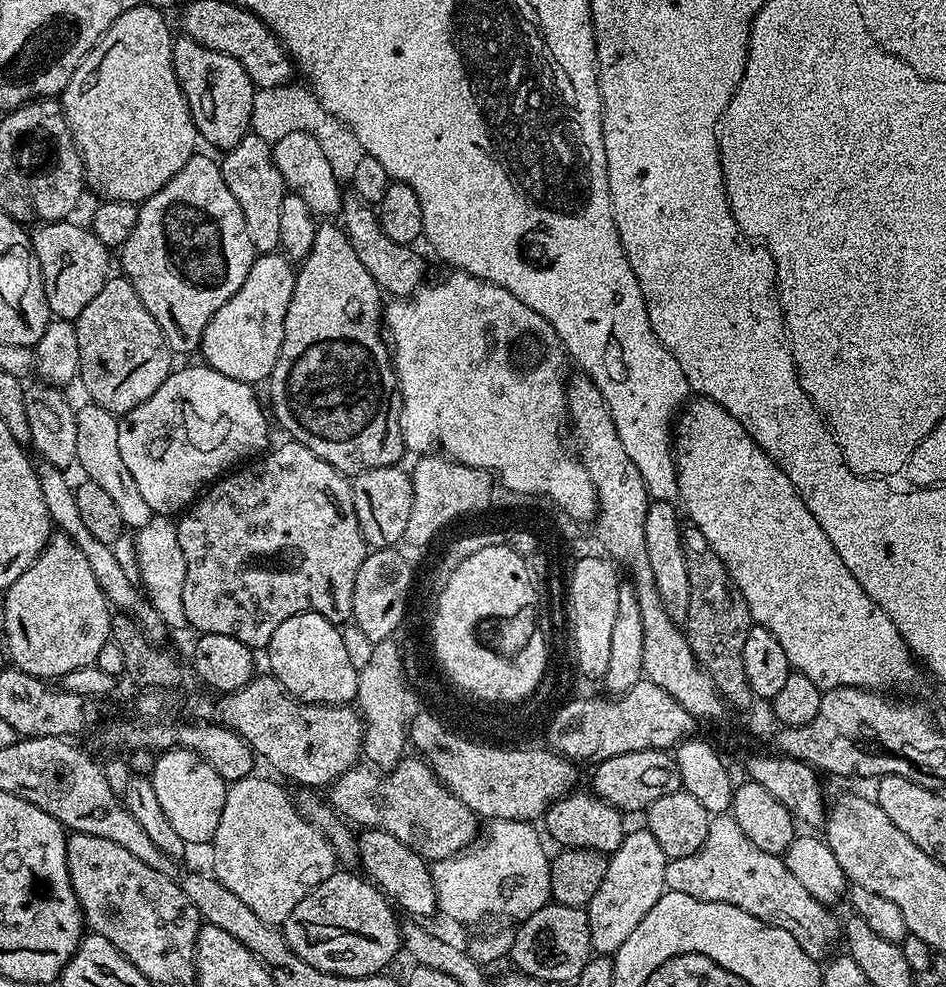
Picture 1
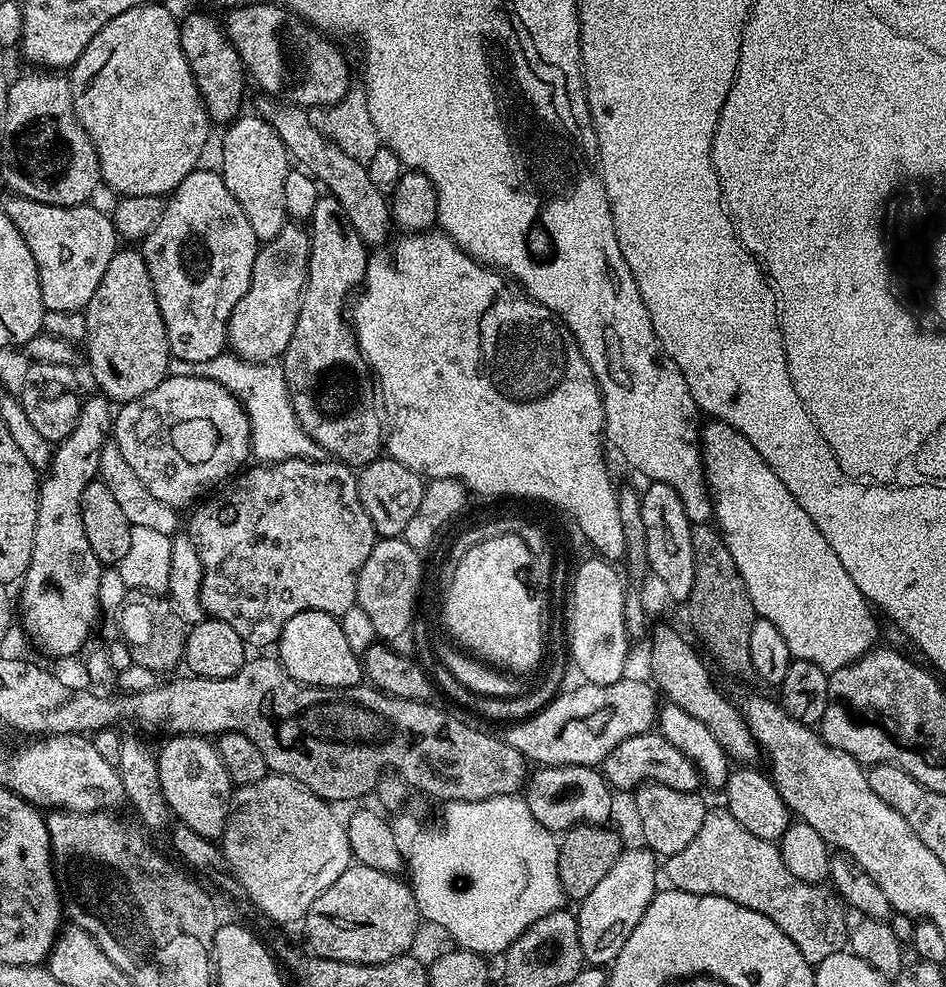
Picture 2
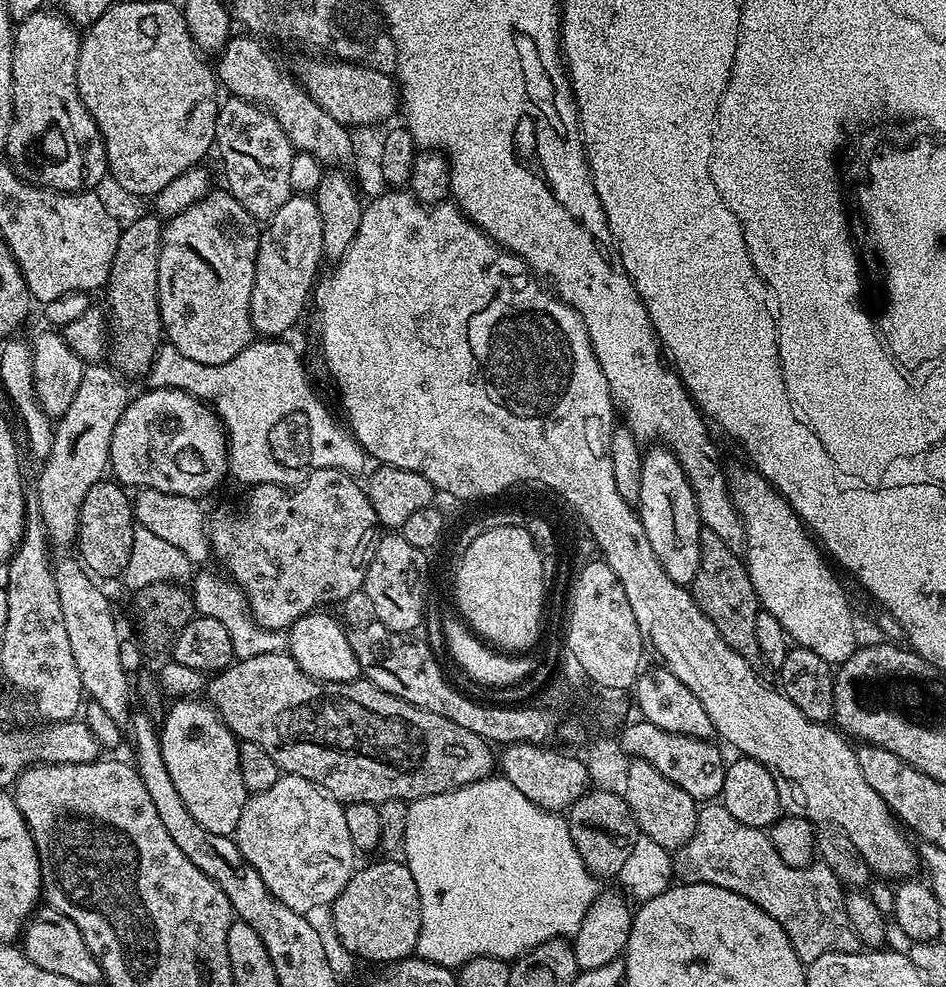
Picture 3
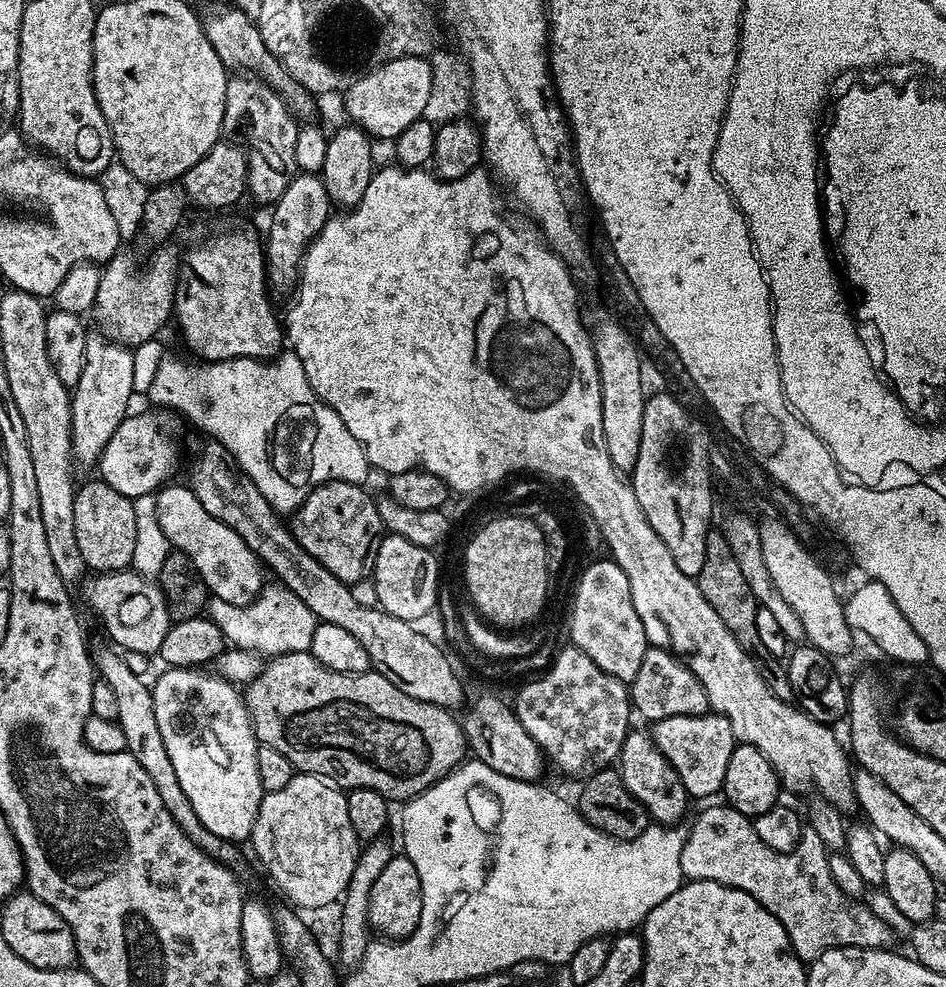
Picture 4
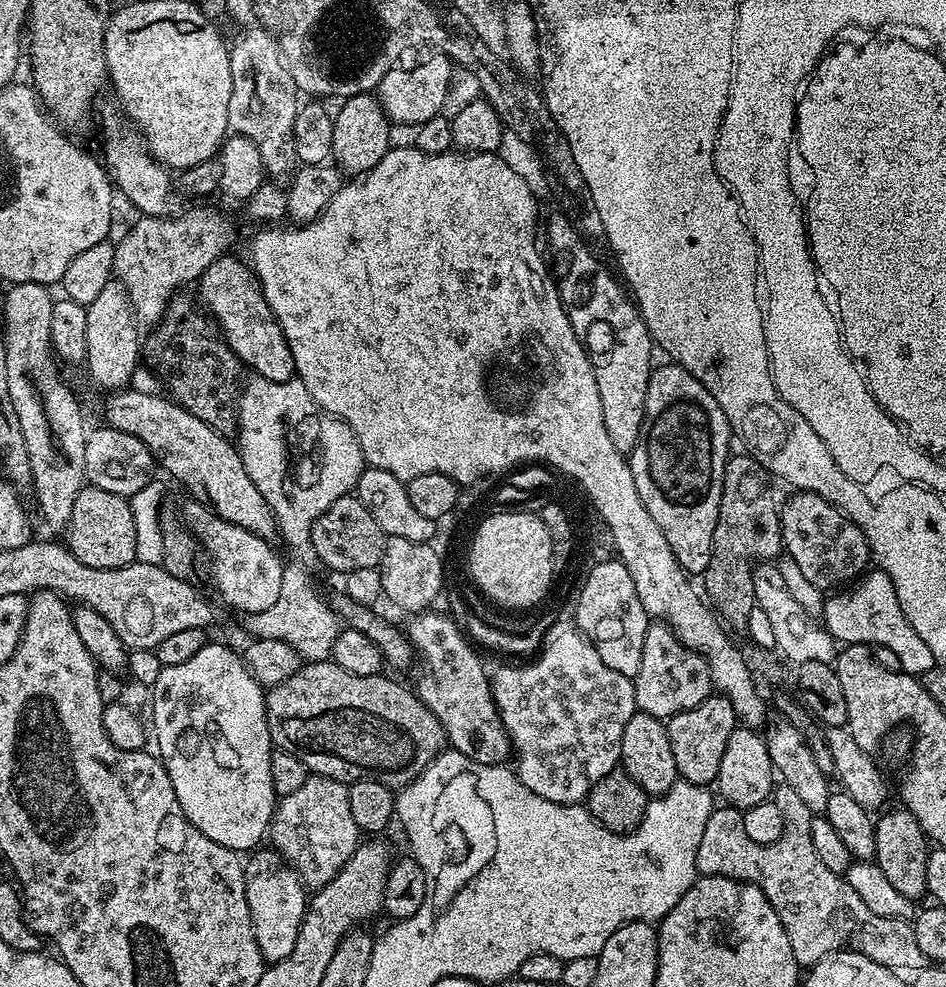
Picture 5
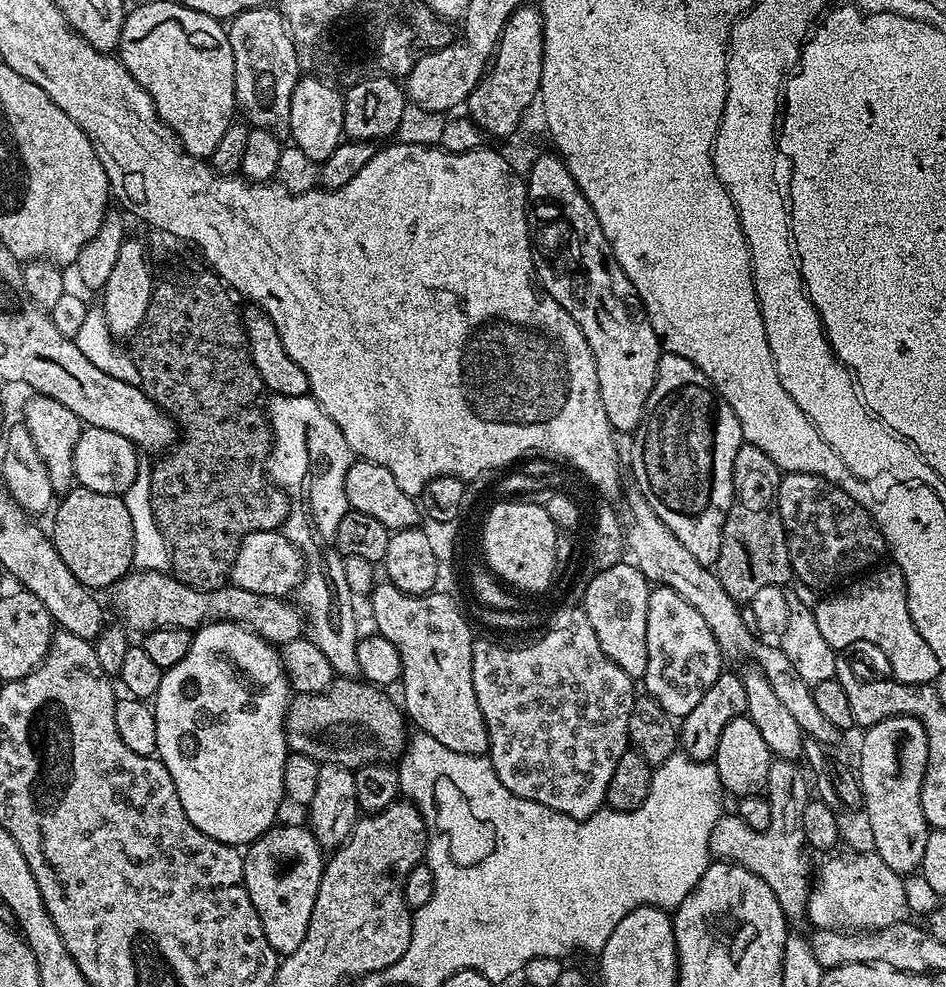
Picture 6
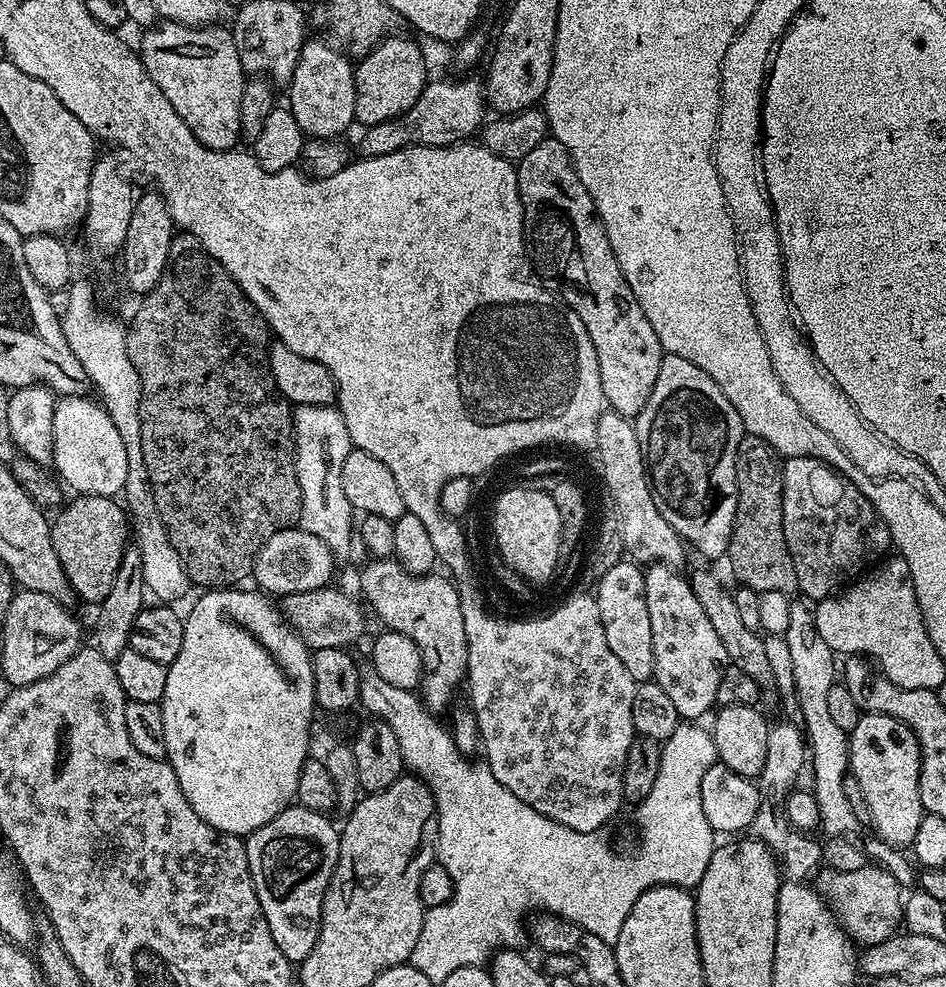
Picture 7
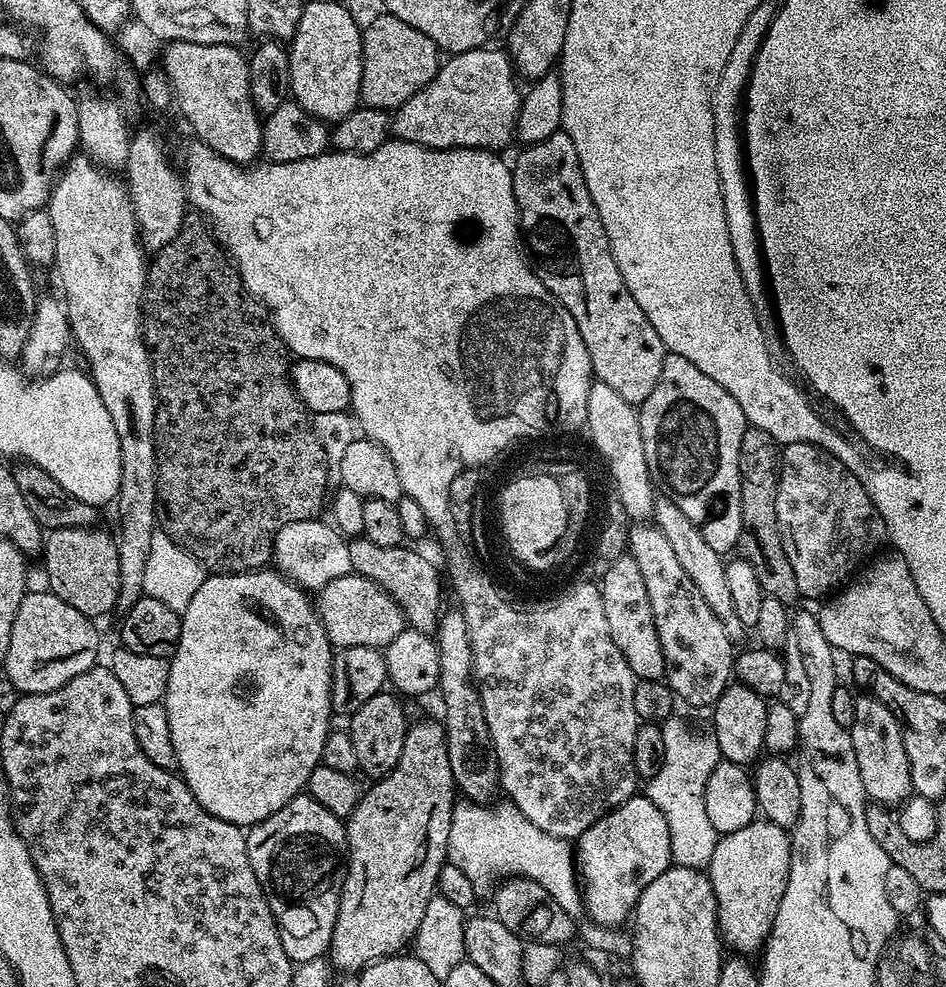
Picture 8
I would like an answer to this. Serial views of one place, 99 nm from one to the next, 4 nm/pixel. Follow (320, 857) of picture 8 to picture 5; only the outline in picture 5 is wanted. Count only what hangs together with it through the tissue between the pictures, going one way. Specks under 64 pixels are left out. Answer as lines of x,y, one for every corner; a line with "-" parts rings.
268,846
264,847
253,851
247,857
244,865
244,885
258,950
262,950
265,961
275,962
284,960
286,954
294,950
294,942
298,942
298,930
304,920
304,911
308,909
310,896
295,868
279,852

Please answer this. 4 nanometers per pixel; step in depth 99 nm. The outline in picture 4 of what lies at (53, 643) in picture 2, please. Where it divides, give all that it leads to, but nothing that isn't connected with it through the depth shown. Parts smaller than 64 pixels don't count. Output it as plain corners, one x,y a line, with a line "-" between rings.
103,334
89,335
86,342
86,362
82,366
82,378
71,389
72,398
72,458
77,465
99,461
102,450
114,430
129,415
128,403
136,388
136,360
133,349
116,344

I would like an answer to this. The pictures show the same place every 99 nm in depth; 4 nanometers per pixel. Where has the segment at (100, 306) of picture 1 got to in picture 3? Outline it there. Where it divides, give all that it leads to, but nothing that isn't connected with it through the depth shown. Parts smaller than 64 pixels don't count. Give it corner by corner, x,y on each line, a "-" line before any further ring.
155,214
140,216
120,229
118,250
106,285
106,326
110,331
111,367
125,377
143,377
162,347
164,323
160,321
158,258
163,233
164,224

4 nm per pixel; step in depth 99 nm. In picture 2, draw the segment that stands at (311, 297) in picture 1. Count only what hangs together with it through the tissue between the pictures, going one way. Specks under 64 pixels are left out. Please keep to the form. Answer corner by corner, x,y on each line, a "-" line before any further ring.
327,194
321,195
318,206
314,206
314,214
310,217
310,239
312,241
312,249
310,250
310,258
308,259
308,281
304,287
302,294
302,302
298,310
298,322
294,326
294,338
290,338
290,346
286,346
282,357
282,367
284,369
284,377
286,378
286,386
288,393
292,399
294,406
294,414
298,418
300,425
308,434
315,444
321,448
329,457
335,458
339,463
349,466
363,466
369,464
370,461
377,459
382,452
382,420
376,417
376,412
372,409
372,396
368,393
368,380
370,384
370,369
364,362
364,356
360,353
360,348
356,344
356,333
352,331
349,317
346,315
346,304
344,308
344,295
357,286
363,285
364,275
368,269
370,259
369,249
362,242
362,238
358,238
358,230
354,230
354,226
350,226
350,218
346,218
346,210
342,210
342,202
338,202
338,198

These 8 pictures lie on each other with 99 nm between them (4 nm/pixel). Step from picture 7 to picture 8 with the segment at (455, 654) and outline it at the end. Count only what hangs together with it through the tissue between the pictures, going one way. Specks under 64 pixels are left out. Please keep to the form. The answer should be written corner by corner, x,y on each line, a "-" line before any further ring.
363,538
348,540
352,572
357,576
365,576
382,586
398,602
404,611
404,619
411,627
432,634
436,631
436,624
440,621
442,605
440,595
444,588
440,585
440,572
420,552
408,548
412,546
374,546
374,542

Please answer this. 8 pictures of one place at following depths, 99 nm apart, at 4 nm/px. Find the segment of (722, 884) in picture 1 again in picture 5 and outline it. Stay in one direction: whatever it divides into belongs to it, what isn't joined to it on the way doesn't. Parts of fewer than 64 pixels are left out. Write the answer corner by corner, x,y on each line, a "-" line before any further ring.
783,789
782,818
784,829
778,842
759,844
746,835
744,818
739,808
727,806
713,807
710,818
706,822
706,830
702,830
702,842
698,842
698,858
696,871
700,876
725,876
741,880
747,884
758,886
762,894
774,906
778,918
782,922
782,930
786,930
786,938
790,938
790,950
794,950
794,958
802,966
817,964
835,952
857,952
887,968
897,970
919,970
925,967
926,961
922,950
918,947
918,938
914,938
911,923
897,917
882,917
874,914
869,906
858,896
853,886
848,884
844,876
830,874
830,870
818,858
818,850
814,850
814,842
810,839
810,822
813,812
806,802
802,802
795,790

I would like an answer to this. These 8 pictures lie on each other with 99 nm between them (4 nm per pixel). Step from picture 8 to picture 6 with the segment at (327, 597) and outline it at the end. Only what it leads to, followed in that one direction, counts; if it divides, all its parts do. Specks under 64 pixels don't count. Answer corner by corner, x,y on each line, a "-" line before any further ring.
133,570
119,580
111,589
112,604
116,607
116,612
121,621
133,633
143,634
152,632
156,628
186,628
195,630
201,624
214,620
231,620
233,624
241,624
243,628
248,628
255,632
257,636
263,637
273,646
283,646
291,640
301,639
306,632
306,617
295,603
278,596
267,596
266,594
253,594
250,590
242,590
235,586
225,586
213,592
203,592
197,588
186,586
175,576
168,572
141,572

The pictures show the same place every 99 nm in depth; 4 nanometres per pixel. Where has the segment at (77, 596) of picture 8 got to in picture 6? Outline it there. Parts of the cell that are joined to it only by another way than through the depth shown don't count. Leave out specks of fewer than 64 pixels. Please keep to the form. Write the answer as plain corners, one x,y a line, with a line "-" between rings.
76,486
59,497
55,512
56,517
52,520
52,528
50,527
50,539
62,562
66,562
66,570
70,570
70,574
74,574
78,582
93,590
108,590
133,571
134,525
130,523
130,510
126,510
123,495
98,494
98,490

